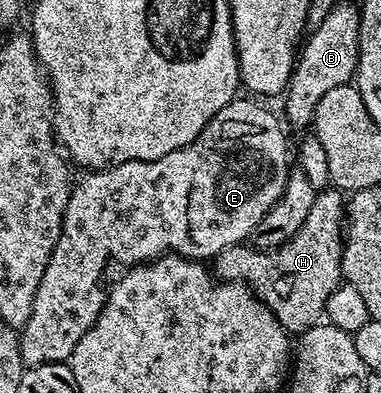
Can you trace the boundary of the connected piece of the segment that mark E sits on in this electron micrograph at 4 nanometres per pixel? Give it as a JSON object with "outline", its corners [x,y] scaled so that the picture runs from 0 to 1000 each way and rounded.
{"outline":[[[617,244],[598,267],[588,275],[577,275],[577,285],[567,285],[567,295],[556,295],[556,305],[530,328],[514,346],[514,356],[504,356],[493,366],[483,366],[483,377],[462,377],[462,387],[441,387],[441,397],[420,397],[409,407],[346,407],[344,412],[328,412],[312,422],[289,422],[281,433],[249,433],[244,438],[228,440],[223,448],[228,453],[202,455],[199,471],[186,481],[184,506],[178,509],[178,529],[168,529],[168,560],[163,562],[163,578],[157,580],[157,611],[147,611],[147,631],[136,641],[136,662],[126,662],[126,682],[115,682],[115,705],[105,712],[105,733],[94,733],[94,763],[84,768],[84,794],[73,804],[66,830],[55,832],[52,840],[52,896],[58,898],[60,924],[71,934],[81,931],[110,931],[121,921],[157,921],[171,924],[189,906],[189,896],[199,885],[199,875],[210,875],[210,855],[220,855],[220,845],[231,845],[231,835],[241,835],[241,824],[252,824],[252,814],[262,804],[268,791],[268,776],[278,768],[278,753],[283,746],[281,730],[273,725],[268,730],[268,705],[278,697],[278,674],[286,672],[289,656],[302,656],[310,667],[331,667],[328,672],[370,672],[378,667],[402,667],[407,656],[423,656],[430,646],[475,646],[480,656],[504,656],[512,662],[559,662],[570,646],[588,641],[588,631],[601,626],[622,626],[627,621],[643,618],[648,608],[659,603],[667,593],[667,583],[682,570],[682,560],[693,560],[693,550],[703,550],[703,539],[711,529],[722,524],[735,509],[735,499],[745,489],[751,476],[751,445],[761,440],[766,430],[766,412],[751,405],[751,341],[740,333],[743,313],[735,308],[730,313],[730,300],[709,280],[696,280],[685,270],[685,257],[659,254],[654,247],[635,249],[638,244]]]}

